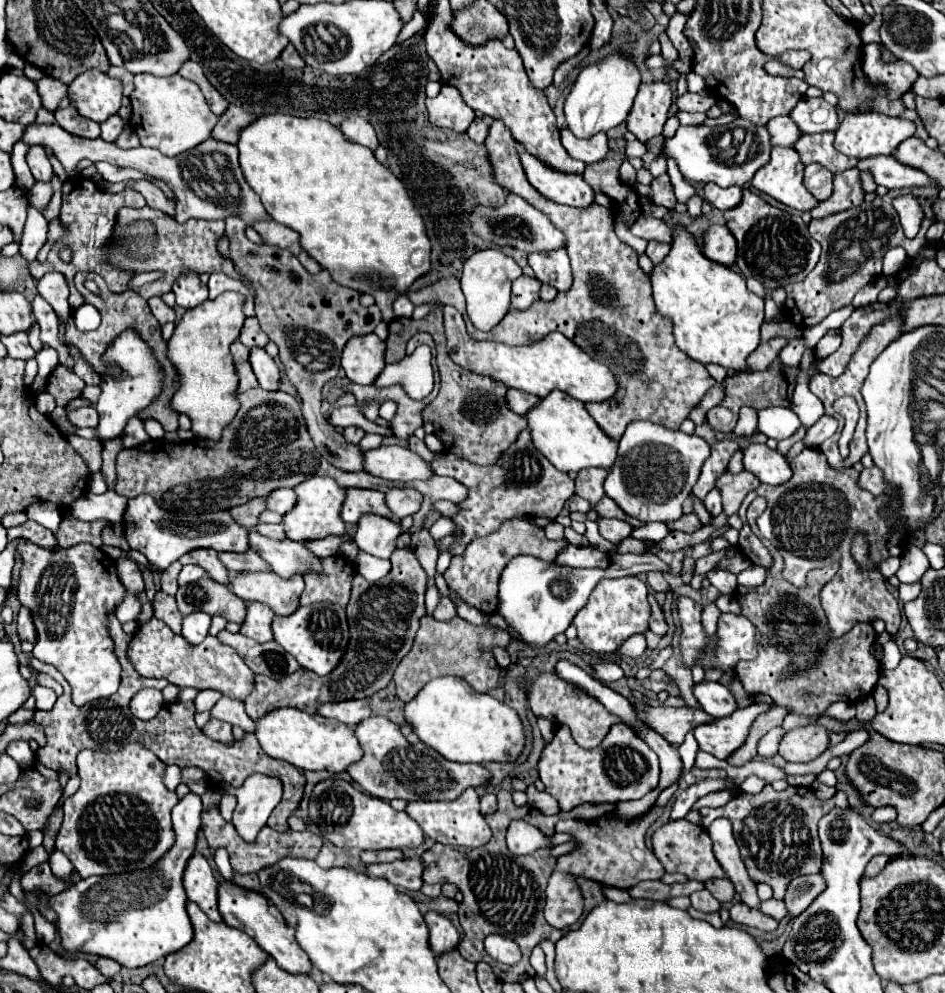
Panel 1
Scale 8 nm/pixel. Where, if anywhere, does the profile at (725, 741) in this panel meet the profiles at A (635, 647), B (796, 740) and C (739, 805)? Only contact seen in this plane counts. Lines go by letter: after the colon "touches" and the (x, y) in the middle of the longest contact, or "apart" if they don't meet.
A: apart
B: apart
C: apart

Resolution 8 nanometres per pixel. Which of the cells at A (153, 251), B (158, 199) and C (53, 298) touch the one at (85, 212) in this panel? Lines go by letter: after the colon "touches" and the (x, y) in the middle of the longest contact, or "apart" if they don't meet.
A: touches (112, 239)
B: touches (139, 193)
C: touches (55, 271)

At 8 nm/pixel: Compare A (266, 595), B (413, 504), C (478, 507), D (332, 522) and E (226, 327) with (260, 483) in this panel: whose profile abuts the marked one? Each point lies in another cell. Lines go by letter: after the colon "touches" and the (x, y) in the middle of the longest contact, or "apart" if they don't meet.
A: apart
B: touches (412, 488)
C: touches (457, 481)
D: touches (323, 475)
E: touches (226, 425)

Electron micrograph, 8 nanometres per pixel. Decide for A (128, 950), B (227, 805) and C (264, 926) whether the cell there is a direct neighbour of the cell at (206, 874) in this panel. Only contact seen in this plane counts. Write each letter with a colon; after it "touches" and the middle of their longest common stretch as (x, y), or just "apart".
A: touches (183, 876)
B: apart
C: touches (217, 903)

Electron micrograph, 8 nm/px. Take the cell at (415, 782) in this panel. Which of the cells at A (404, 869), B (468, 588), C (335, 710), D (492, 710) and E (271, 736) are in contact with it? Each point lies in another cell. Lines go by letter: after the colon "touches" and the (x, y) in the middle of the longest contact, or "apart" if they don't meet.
A: apart
B: apart
C: touches (363, 720)
D: touches (446, 757)
E: touches (360, 748)

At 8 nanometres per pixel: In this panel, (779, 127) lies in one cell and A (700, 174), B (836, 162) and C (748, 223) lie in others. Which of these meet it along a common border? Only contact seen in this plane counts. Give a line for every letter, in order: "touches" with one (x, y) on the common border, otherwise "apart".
A: touches (770, 135)
B: touches (796, 140)
C: apart

